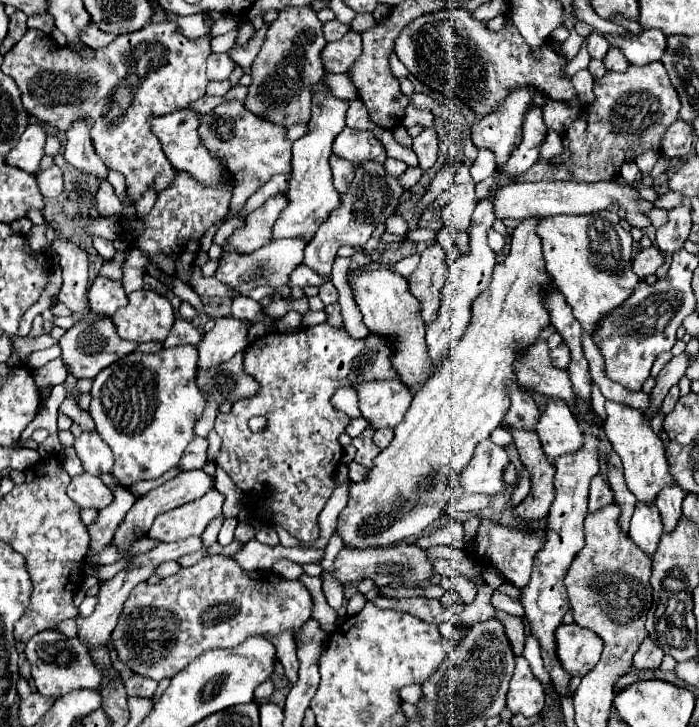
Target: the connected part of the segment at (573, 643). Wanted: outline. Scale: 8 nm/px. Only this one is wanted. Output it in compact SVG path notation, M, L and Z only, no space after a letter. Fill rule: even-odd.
M572 623L572 625L560 625L554 635L556 635L556 657L562 665L562 669L568 671L570 675L582 677L582 675L586 675L586 671L590 671L594 667L594 663L598 663L598 655L602 653L602 641L592 631L586 631L582 627L578 627L576 623Z

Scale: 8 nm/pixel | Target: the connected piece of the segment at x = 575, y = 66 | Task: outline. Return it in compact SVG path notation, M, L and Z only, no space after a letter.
M586 39L582 41L582 47L580 47L580 53L566 65L566 73L568 77L572 77L578 69L586 69L588 67L588 61L590 61L590 55L586 51Z

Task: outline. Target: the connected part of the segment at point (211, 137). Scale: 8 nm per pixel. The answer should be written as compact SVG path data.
M236 99L218 105L206 115L206 119L202 119L202 139L206 139L206 147L210 147L214 155L222 155L222 159L226 159L226 165L236 175L227 216L212 226L201 241L200 250L207 252L213 243L214 234L231 213L241 210L247 199L272 175L292 173L292 141L286 137L286 129L282 125L266 123L264 119L254 117L250 111L246 113L242 103Z

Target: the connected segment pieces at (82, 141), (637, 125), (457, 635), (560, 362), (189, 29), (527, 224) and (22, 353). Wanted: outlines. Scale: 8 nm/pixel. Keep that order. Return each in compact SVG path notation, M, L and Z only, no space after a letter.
M74 123L74 127L66 133L66 149L64 149L64 159L72 165L78 167L84 173L96 175L100 181L106 181L108 169L98 159L92 143L90 143L90 123Z
M660 61L644 67L630 65L626 73L608 71L602 79L594 81L594 95L596 101L564 133L564 151L550 161L538 159L516 181L610 181L626 159L636 159L648 149L658 151L662 131L678 119L680 111L678 93Z
M444 621L444 623L440 623L440 633L446 639L452 639L452 641L458 643L464 637L464 627L458 625L458 623L452 623L452 621Z
M558 345L556 349L550 351L550 359L552 359L554 367L566 369L566 363L570 363L570 351L568 351L568 347L566 345Z
M202 13L182 17L182 19L174 19L174 23L178 23L178 27L182 27L182 33L186 33L186 37L190 37L190 39L210 35L210 27L212 27L212 23L204 21Z
M528 219L528 221L522 221L514 233L512 233L512 247L510 247L510 253L508 257L504 259L504 263L496 265L494 271L492 271L492 281L490 285L476 297L476 301L472 303L472 323L468 325L468 331L462 335L458 347L454 349L452 357L446 359L438 371L438 375L434 375L434 379L430 379L428 383L424 383L424 387L414 395L412 399L412 405L404 417L404 421L394 429L394 441L390 443L390 447L386 447L376 459L374 459L374 467L366 473L366 479L364 481L358 481L358 483L350 483L350 489L348 489L348 505L342 509L342 513L338 515L338 527L336 527L336 533L338 537L342 539L344 547L348 549L370 549L370 547L390 547L398 541L404 541L406 537L412 537L412 535L420 535L428 525L432 525L436 519L440 519L442 515L442 503L450 503L450 499L458 497L458 491L456 487L452 487L450 483L450 475L452 473L458 473L462 471L462 467L466 467L466 463L470 463L472 459L472 453L474 453L474 447L482 441L482 439L488 439L490 433L502 423L504 419L504 411L508 409L508 399L506 399L506 391L504 391L504 383L506 381L516 381L514 377L514 359L518 355L518 351L522 347L528 347L530 343L534 343L540 335L540 331L544 327L548 327L548 319L550 315L546 315L546 309L544 309L544 303L542 303L542 295L544 295L544 289L552 283L550 275L546 275L546 269L544 269L544 263L542 263L542 243L534 231L536 223L540 223L540 219Z
M42 335L42 337L14 337L12 339L12 353L18 355L18 359L22 363L28 361L28 355L32 351L38 351L38 349L46 349L46 347L52 347L56 341L50 337L50 335Z

